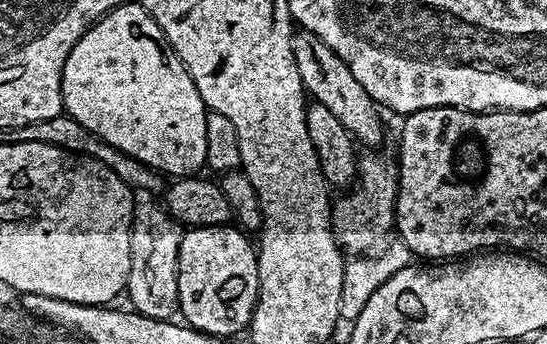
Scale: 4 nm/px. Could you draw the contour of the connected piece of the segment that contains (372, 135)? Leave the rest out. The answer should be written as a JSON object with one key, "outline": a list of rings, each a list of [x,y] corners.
{"outline":[[[297,29],[293,32],[293,56],[295,57],[295,69],[299,69],[299,81],[305,86],[308,98],[319,105],[327,105],[327,109],[331,109],[331,114],[342,123],[343,129],[351,132],[358,144],[366,143],[369,146],[366,148],[376,148],[373,146],[381,139],[380,113],[382,114],[382,112],[379,110],[379,104],[367,93],[367,89],[363,89],[363,85],[359,85],[359,81],[355,81],[355,73],[351,73],[351,69],[347,69],[343,57],[339,57],[339,53],[335,53],[335,49],[331,49],[331,45],[327,45],[322,39],[315,37],[315,33],[304,29]]]}

